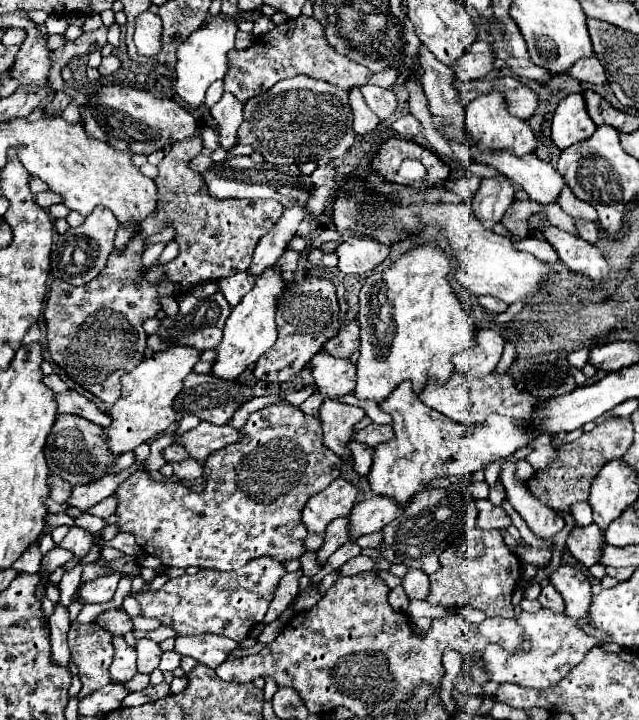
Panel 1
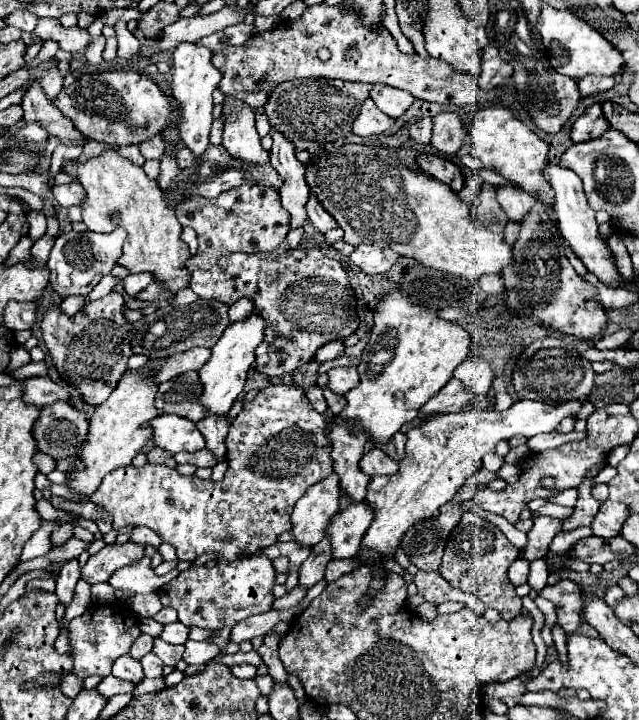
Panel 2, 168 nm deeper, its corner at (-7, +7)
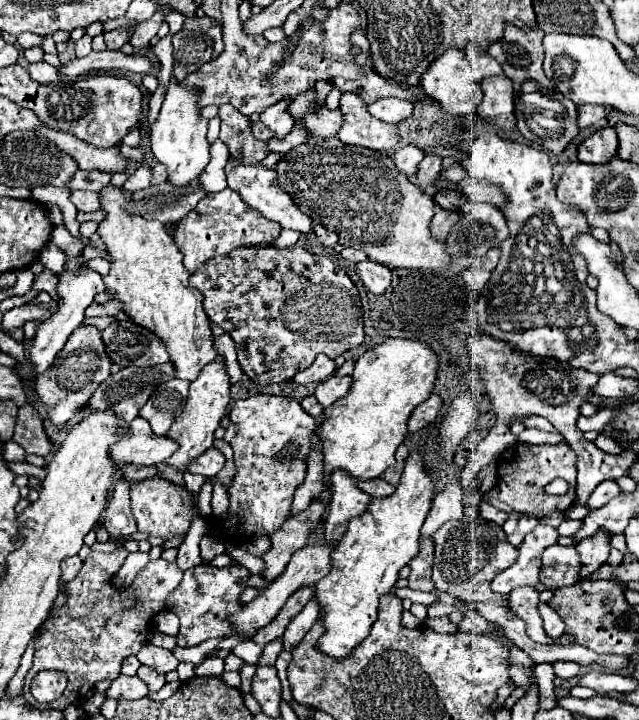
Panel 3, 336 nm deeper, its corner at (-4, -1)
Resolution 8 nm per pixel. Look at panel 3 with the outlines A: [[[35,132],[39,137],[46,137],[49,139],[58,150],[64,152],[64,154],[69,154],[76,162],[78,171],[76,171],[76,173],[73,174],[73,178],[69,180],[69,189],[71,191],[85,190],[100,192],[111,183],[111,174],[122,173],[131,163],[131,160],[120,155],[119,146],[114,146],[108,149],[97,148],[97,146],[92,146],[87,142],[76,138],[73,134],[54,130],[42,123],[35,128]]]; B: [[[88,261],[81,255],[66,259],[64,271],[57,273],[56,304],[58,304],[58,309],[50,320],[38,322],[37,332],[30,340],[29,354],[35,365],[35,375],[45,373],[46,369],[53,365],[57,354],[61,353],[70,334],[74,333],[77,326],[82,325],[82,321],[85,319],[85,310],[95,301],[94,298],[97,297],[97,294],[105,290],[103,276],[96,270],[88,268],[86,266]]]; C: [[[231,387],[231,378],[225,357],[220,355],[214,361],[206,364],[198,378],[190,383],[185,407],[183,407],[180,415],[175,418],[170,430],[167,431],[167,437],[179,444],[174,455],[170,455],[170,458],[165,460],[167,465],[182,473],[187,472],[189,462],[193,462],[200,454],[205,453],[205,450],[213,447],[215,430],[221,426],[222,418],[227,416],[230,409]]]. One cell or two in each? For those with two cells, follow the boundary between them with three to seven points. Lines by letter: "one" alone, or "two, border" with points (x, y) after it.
A: two, border (78, 169), (98, 169), (110, 174)
B: one
C: one

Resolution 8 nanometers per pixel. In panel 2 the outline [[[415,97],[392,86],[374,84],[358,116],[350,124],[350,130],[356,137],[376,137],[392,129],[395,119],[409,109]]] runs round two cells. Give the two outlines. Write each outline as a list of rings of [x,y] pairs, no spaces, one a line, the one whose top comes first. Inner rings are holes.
[[[380,83],[373,85],[370,99],[381,112],[394,119],[402,116],[416,100],[410,92],[392,86],[381,85]]]
[[[367,98],[361,110],[358,110],[358,116],[350,124],[350,130],[356,137],[376,137],[392,129],[395,119],[388,114],[384,114],[375,106],[370,98]]]

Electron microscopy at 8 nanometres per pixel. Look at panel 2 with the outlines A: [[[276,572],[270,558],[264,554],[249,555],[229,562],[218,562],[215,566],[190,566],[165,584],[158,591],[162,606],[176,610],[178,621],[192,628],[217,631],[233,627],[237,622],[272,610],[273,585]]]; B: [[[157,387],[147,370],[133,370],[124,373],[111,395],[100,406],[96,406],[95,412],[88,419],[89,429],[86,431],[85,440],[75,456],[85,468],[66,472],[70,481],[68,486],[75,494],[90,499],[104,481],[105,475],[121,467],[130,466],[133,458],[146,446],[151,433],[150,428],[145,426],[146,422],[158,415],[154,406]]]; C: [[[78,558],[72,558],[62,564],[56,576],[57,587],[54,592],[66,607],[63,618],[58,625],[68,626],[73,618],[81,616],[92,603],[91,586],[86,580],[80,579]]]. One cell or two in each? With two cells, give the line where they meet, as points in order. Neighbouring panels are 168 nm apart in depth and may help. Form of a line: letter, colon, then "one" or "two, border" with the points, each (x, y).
A: one
B: one
C: two, border (79, 578), (72, 589), (72, 597), (66, 606)

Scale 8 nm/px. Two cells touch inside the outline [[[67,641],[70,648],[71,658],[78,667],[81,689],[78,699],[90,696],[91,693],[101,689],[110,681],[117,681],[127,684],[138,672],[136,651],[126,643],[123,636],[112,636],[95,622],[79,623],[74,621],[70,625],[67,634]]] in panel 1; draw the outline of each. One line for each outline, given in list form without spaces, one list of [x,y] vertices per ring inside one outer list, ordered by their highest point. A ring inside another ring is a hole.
[[[75,620],[71,623],[67,641],[82,684],[77,695],[79,700],[112,681],[109,675],[114,656],[112,637],[95,622],[79,623]]]
[[[113,636],[111,644],[114,656],[109,668],[110,678],[126,685],[138,672],[136,651],[126,643],[123,636]]]

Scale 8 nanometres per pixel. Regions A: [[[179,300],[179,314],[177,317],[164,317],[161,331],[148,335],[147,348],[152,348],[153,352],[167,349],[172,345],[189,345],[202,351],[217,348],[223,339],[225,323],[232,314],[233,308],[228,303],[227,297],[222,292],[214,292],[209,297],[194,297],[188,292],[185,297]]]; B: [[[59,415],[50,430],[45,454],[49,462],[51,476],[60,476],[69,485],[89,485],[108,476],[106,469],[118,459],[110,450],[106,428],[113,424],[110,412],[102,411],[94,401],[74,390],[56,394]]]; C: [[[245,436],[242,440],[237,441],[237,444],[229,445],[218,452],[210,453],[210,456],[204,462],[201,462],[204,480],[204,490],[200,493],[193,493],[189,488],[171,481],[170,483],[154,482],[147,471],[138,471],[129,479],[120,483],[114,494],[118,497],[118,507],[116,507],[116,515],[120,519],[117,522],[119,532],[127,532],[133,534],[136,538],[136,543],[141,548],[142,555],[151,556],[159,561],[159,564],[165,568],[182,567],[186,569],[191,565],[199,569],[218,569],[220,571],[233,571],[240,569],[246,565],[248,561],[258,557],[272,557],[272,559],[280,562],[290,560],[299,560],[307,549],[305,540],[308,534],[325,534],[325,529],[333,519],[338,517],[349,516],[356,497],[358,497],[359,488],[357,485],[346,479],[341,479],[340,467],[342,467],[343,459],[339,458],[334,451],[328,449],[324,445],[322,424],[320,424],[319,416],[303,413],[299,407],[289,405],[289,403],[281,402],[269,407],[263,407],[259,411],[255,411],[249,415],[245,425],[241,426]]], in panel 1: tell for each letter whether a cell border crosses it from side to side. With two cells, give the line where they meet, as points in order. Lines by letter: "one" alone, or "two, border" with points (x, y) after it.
A: one
B: two, border (59, 414), (70, 412), (104, 427)
C: two, border (338, 477), (334, 478), (320, 492), (317, 492), (301, 509), (301, 520), (308, 533)

